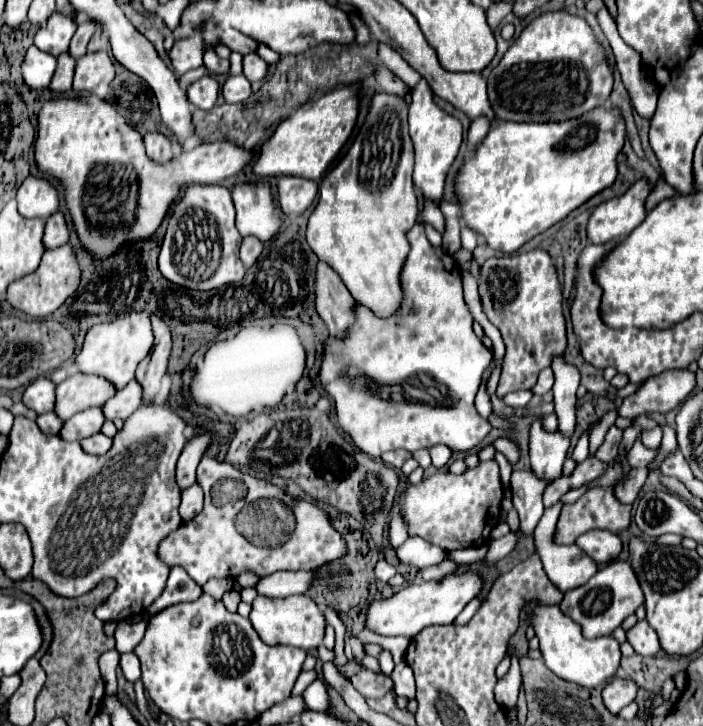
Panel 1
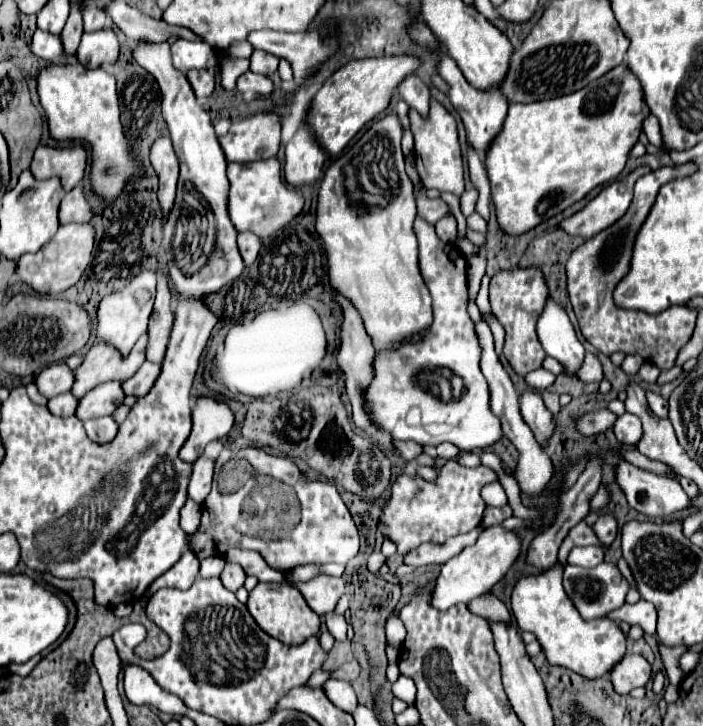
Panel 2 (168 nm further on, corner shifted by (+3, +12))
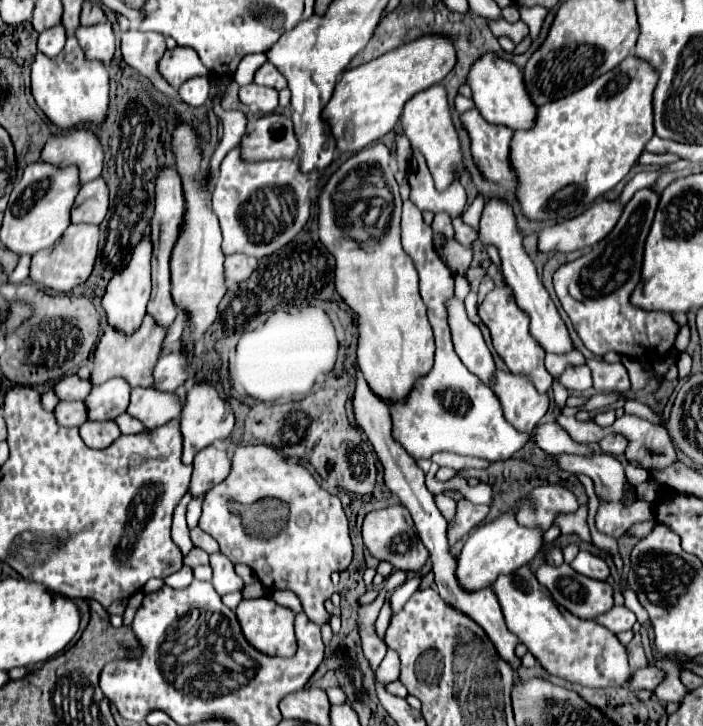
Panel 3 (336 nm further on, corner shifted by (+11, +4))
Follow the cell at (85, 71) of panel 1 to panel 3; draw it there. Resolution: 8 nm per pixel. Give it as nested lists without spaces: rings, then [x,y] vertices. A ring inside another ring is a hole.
[[[111,22],[87,26],[87,28],[79,26],[75,36],[87,60],[99,60],[103,64],[111,62],[115,52],[115,36],[111,30]]]

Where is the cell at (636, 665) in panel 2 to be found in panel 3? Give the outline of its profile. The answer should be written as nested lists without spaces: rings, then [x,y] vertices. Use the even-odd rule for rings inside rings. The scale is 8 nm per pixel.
[[[645,666],[645,668],[639,668],[631,674],[627,688],[631,692],[633,690],[655,690],[661,680],[663,680],[663,674],[655,666]]]

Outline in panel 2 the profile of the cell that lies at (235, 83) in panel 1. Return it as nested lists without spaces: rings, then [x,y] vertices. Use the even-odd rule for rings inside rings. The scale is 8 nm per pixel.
[[[245,72],[239,80],[237,80],[237,90],[239,92],[255,92],[259,96],[269,96],[273,92],[273,82],[261,74],[255,72]]]

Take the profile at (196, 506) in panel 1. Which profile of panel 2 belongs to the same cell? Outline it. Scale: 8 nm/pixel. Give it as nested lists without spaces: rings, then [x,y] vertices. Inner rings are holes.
[[[199,456],[193,462],[193,474],[191,474],[191,480],[189,480],[189,498],[203,504],[205,496],[211,490],[213,474],[215,474],[215,460],[207,458],[207,456]]]

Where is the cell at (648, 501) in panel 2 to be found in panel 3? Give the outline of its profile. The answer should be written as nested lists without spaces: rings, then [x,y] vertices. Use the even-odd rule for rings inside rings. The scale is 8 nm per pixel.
[[[597,452],[589,458],[561,454],[557,460],[557,466],[571,474],[579,472],[579,474],[589,476],[593,480],[595,494],[601,502],[623,504],[623,500],[635,502],[635,498],[637,498],[635,488],[631,488],[629,480],[625,478],[623,464],[617,458],[613,458],[611,454]]]

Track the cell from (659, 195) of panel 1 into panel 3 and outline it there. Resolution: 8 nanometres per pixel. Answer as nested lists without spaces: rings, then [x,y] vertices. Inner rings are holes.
[[[637,190],[625,204],[617,226],[601,242],[597,242],[591,252],[563,264],[553,274],[553,286],[563,310],[571,318],[573,328],[583,340],[585,348],[595,356],[617,352],[641,364],[653,366],[673,352],[675,336],[679,332],[679,324],[673,320],[673,316],[665,312],[645,312],[629,304],[629,292],[639,282],[643,246],[657,202],[659,194],[655,190]]]

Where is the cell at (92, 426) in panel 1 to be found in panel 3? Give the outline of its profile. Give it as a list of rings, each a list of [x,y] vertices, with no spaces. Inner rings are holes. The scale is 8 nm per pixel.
[[[107,380],[101,386],[95,386],[85,398],[87,420],[113,420],[127,410],[129,404],[129,384],[125,380]]]

